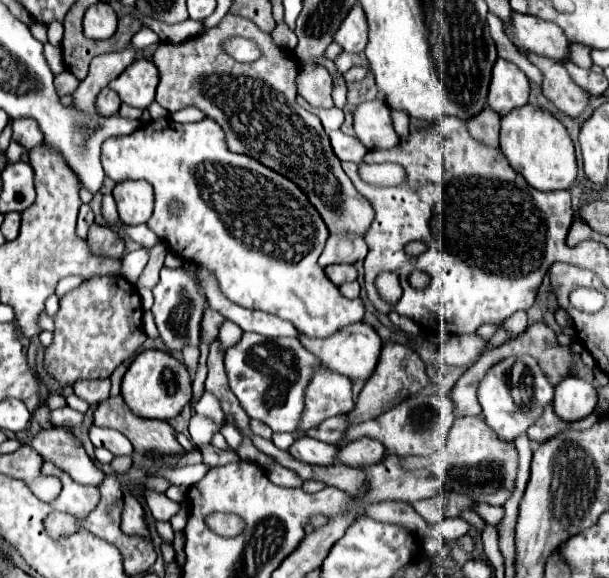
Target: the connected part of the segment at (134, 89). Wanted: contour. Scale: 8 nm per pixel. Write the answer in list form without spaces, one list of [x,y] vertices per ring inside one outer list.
[[[138,58],[116,80],[110,82],[110,88],[118,92],[124,104],[134,108],[148,108],[148,104],[154,102],[154,92],[160,80],[158,76],[158,68],[152,60]]]

